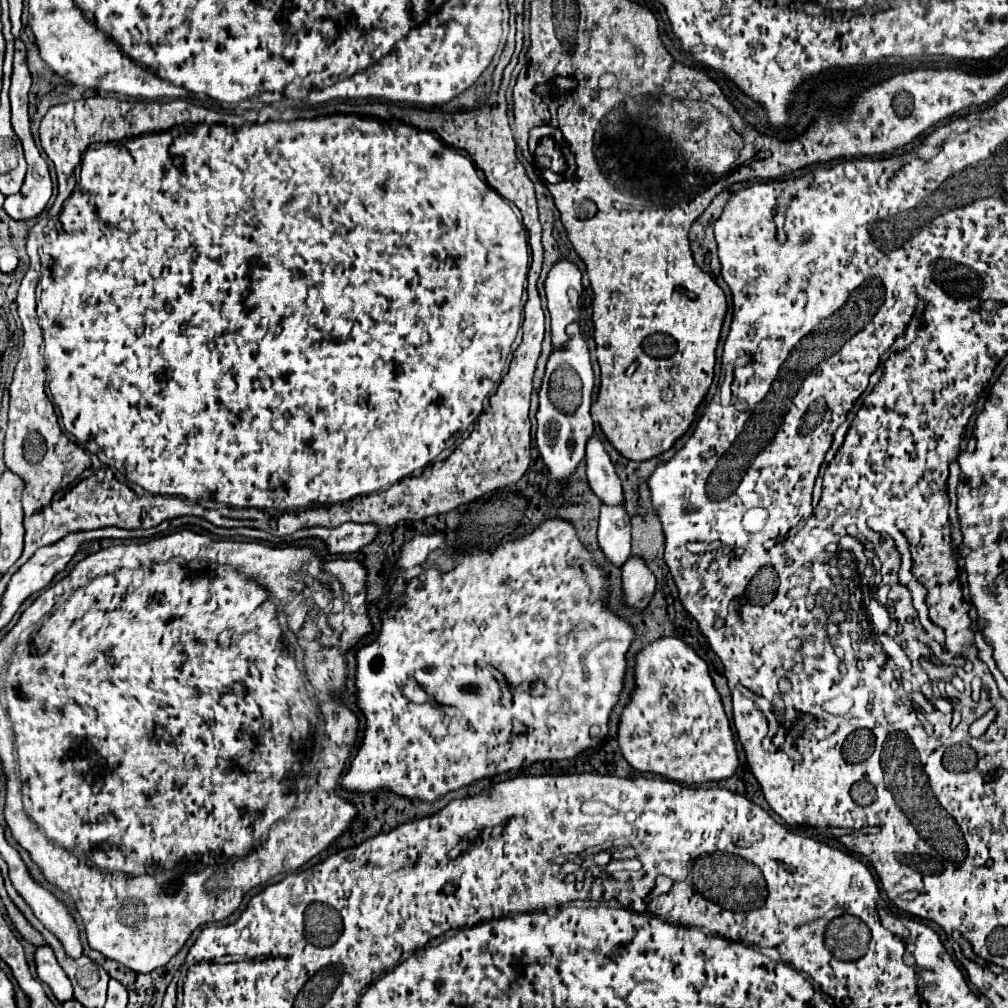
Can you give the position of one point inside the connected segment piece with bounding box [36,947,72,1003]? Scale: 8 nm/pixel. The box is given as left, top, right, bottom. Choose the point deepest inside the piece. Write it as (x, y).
(49, 971)

